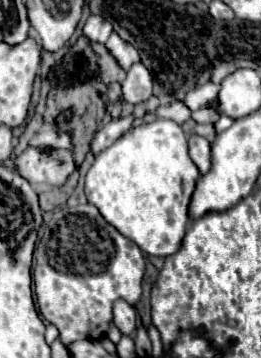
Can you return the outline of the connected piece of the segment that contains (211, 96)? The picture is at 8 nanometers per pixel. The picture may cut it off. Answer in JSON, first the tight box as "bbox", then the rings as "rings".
{"bbox":[184,81,220,111],"rings":[[[208,81],[206,85],[196,87],[194,91],[190,91],[190,93],[186,95],[184,103],[186,103],[192,111],[196,111],[196,109],[198,109],[198,107],[202,107],[204,103],[214,101],[214,99],[218,97],[218,91],[220,91],[220,87],[218,87],[216,83],[212,83],[212,81]]]}

